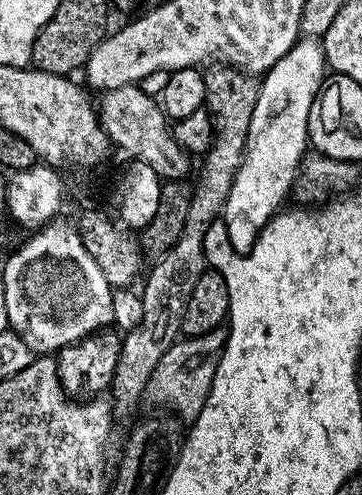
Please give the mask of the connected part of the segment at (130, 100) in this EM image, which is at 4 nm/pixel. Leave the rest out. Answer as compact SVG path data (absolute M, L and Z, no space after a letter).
M139 84L121 86L119 89L109 89L102 93L103 101L97 104L99 122L107 132L107 137L116 149L124 148L128 157L153 166L159 177L167 182L179 182L190 170L188 153L177 143L172 129L169 127L169 117L162 107L147 92L142 92Z

